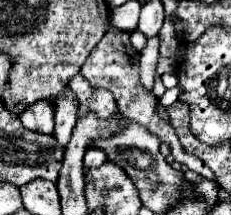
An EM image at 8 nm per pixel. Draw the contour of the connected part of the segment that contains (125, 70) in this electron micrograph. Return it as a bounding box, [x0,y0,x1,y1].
[81,29,215,179]

